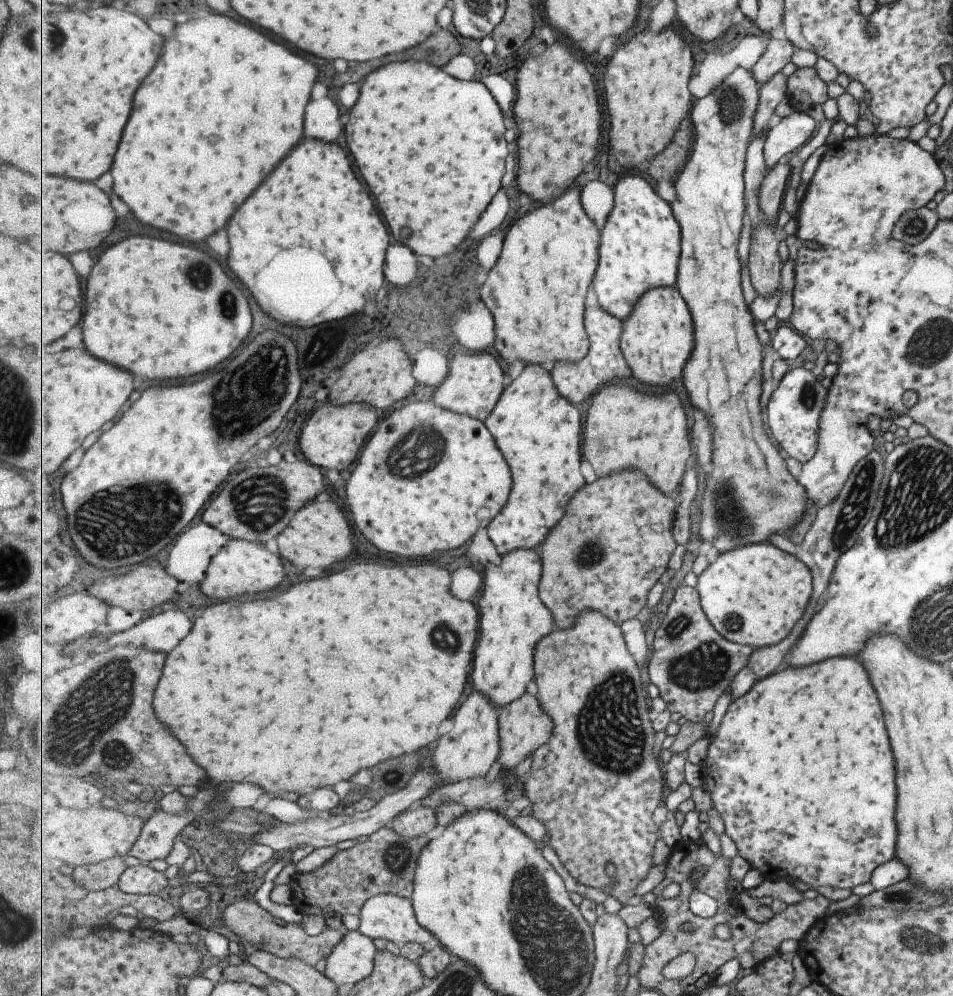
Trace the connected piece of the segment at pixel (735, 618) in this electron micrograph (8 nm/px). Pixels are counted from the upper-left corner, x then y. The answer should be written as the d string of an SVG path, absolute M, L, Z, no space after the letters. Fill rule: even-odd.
M767 541L767 544L745 545L719 555L698 577L696 587L702 597L703 610L724 637L734 643L761 648L783 642L797 626L811 596L811 574L799 558Z

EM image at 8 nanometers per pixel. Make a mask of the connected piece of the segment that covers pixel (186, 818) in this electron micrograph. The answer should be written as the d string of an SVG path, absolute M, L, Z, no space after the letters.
M157 811L150 819L147 819L143 827L142 835L139 837L135 846L131 849L130 854L138 858L141 864L151 864L153 860L166 860L173 852L175 841L179 834L183 832L183 828L196 819L195 813L187 813L180 815L172 815L165 811Z

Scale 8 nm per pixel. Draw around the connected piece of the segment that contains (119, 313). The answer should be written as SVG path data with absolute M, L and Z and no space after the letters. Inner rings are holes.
M127 238L101 256L88 278L87 312L79 328L85 350L151 382L179 380L213 370L235 354L253 330L249 300L223 266L201 248L155 238Z

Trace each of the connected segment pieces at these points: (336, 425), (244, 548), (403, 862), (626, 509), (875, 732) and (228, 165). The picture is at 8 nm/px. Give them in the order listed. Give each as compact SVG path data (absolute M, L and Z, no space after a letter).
M327 400L322 407L319 406L318 410L313 412L301 432L302 454L311 464L316 464L324 471L343 472L357 460L365 440L376 430L375 426L381 420L381 416L377 416L377 411L374 406L367 403L339 406Z
M239 539L232 541L213 557L201 590L215 600L234 599L235 596L253 596L267 590L275 590L283 584L287 572L279 556L271 554L263 544Z
M390 826L383 827L368 837L365 843L359 842L354 848L339 850L327 864L315 871L296 874L289 882L295 892L295 904L303 908L299 912L321 912L327 902L329 914L331 908L341 908L345 913L359 916L361 906L375 895L393 893L410 899L414 894L419 859L430 842L427 837L408 839Z
M638 469L623 471L606 479L596 479L566 508L566 518L550 532L541 546L544 573L540 583L542 601L550 608L559 629L566 631L585 611L597 611L620 627L635 620L647 604L651 588L667 572L669 560L677 548L671 534L675 520L675 495L667 496L651 484Z
M831 658L815 668L787 668L779 674L775 671L752 686L747 694L731 703L724 714L717 736L709 740L709 749L701 766L702 787L710 794L713 807L721 816L725 832L735 841L739 855L749 862L751 868L759 870L765 879L799 880L814 891L821 886L829 888L853 888L857 884L869 882L874 868L885 864L894 857L896 824L895 810L895 770L893 758L881 718L881 708L875 692L869 684L867 672L857 660L851 658Z
M211 14L203 20L193 20L177 28L177 36L167 40L167 48L163 60L159 60L159 68L151 72L147 84L139 88L139 100L135 100L135 116L131 116L131 124L127 124L127 140L123 140L123 148L119 148L119 156L115 156L115 168L111 174L115 176L115 192L127 202L127 206L135 212L135 216L153 228L165 230L189 242L205 242L219 230L223 230L233 214L245 204L245 200L267 180L267 176L289 156L289 152L305 138L305 110L311 102L311 90L319 78L319 70L315 64L293 52L291 48L271 40L263 32L243 22L237 22L229 16Z

